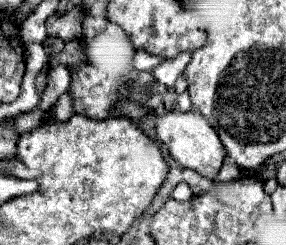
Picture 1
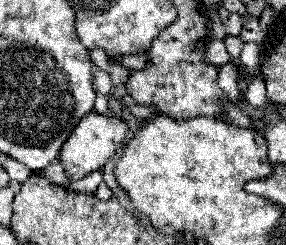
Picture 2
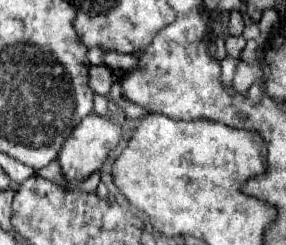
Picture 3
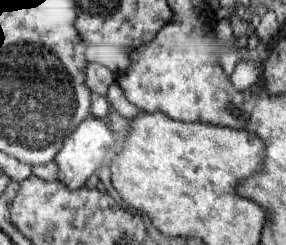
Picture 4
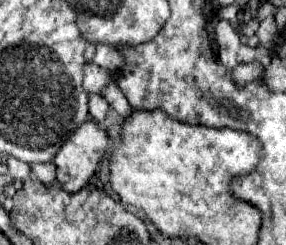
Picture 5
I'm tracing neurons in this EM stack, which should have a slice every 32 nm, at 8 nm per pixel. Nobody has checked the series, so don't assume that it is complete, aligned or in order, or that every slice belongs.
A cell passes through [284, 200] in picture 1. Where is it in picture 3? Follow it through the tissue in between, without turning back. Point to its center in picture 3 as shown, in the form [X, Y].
[2, 203]

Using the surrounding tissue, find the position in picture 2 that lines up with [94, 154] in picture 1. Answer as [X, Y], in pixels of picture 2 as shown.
[191, 154]

